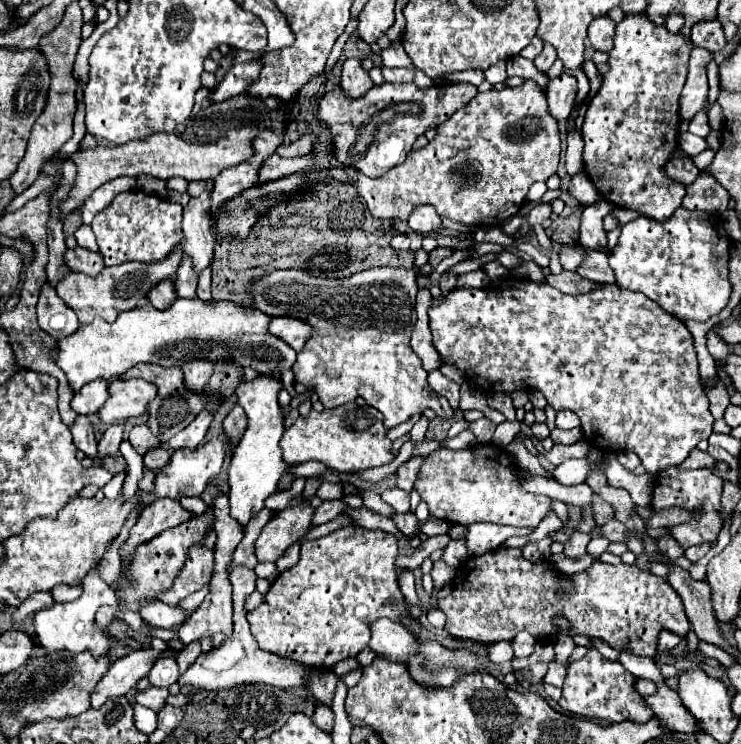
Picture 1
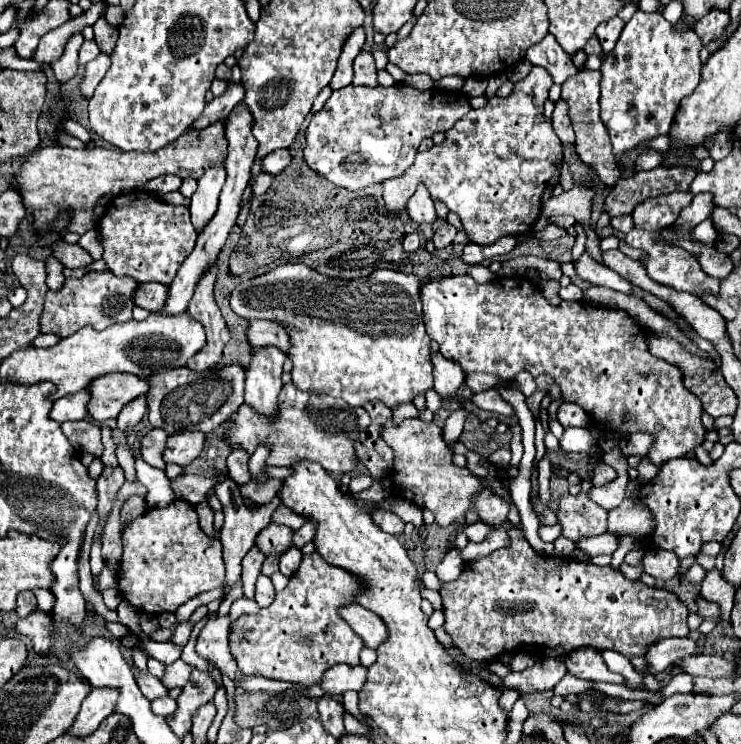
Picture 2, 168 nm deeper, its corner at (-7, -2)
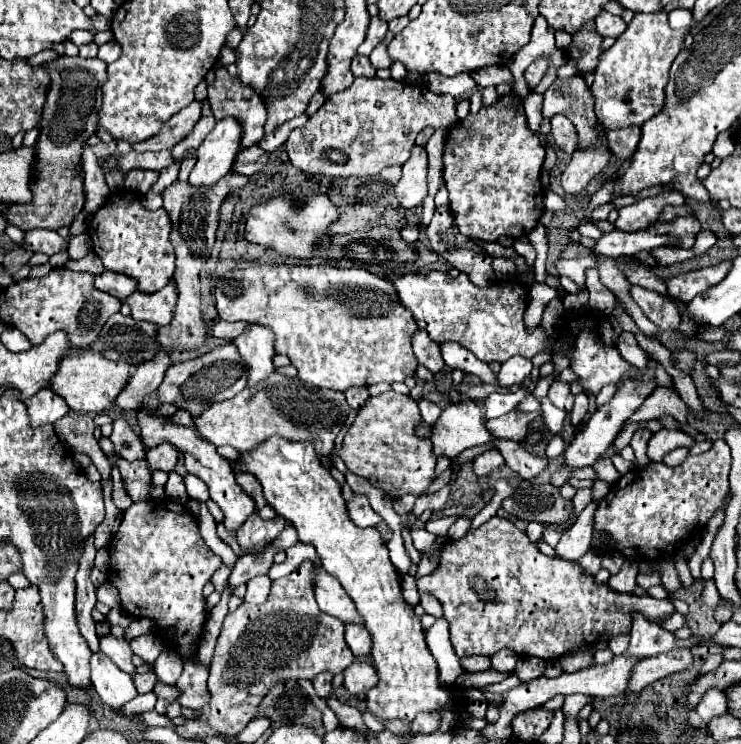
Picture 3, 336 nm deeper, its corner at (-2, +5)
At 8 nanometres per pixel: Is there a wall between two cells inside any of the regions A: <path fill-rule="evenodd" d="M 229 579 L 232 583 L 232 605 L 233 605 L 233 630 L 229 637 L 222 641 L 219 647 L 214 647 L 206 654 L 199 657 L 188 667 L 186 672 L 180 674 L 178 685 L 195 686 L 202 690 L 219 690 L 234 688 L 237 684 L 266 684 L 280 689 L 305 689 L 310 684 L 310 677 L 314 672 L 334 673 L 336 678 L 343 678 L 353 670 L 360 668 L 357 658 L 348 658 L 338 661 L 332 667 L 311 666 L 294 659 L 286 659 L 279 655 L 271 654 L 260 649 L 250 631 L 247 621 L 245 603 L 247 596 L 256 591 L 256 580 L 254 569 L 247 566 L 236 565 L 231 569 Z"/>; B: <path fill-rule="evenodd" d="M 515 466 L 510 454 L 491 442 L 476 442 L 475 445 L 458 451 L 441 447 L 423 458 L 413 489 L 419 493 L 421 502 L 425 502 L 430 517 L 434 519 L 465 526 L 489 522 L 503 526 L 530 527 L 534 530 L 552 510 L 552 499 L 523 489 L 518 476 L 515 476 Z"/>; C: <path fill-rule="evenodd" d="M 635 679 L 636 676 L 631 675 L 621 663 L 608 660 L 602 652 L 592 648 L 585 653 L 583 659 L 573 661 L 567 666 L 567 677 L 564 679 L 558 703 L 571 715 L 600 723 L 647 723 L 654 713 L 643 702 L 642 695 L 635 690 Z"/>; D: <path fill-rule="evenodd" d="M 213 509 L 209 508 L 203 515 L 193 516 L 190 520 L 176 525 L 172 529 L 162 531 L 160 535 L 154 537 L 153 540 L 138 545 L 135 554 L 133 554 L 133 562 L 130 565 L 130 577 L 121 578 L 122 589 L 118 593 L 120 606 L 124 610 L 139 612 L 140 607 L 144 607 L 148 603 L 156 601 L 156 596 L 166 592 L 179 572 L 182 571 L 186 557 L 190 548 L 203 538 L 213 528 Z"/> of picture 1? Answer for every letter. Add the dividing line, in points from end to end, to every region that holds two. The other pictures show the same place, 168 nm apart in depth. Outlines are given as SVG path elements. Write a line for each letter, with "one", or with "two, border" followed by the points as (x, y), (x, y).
A: one
B: one
C: one
D: one

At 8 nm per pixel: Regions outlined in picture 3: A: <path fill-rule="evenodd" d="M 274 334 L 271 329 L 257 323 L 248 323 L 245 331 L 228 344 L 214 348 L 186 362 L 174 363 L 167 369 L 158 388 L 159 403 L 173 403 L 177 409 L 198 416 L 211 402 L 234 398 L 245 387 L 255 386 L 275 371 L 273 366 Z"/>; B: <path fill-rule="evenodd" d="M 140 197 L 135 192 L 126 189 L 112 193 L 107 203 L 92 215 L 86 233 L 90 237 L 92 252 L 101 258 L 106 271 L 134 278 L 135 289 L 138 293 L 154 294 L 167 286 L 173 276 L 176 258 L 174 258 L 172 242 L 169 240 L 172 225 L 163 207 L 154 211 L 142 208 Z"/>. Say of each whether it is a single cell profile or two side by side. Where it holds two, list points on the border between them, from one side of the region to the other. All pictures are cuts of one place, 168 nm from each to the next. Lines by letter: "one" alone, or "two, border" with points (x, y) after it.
A: two, border (233, 341), (232, 343), (248, 369), (248, 386)
B: one

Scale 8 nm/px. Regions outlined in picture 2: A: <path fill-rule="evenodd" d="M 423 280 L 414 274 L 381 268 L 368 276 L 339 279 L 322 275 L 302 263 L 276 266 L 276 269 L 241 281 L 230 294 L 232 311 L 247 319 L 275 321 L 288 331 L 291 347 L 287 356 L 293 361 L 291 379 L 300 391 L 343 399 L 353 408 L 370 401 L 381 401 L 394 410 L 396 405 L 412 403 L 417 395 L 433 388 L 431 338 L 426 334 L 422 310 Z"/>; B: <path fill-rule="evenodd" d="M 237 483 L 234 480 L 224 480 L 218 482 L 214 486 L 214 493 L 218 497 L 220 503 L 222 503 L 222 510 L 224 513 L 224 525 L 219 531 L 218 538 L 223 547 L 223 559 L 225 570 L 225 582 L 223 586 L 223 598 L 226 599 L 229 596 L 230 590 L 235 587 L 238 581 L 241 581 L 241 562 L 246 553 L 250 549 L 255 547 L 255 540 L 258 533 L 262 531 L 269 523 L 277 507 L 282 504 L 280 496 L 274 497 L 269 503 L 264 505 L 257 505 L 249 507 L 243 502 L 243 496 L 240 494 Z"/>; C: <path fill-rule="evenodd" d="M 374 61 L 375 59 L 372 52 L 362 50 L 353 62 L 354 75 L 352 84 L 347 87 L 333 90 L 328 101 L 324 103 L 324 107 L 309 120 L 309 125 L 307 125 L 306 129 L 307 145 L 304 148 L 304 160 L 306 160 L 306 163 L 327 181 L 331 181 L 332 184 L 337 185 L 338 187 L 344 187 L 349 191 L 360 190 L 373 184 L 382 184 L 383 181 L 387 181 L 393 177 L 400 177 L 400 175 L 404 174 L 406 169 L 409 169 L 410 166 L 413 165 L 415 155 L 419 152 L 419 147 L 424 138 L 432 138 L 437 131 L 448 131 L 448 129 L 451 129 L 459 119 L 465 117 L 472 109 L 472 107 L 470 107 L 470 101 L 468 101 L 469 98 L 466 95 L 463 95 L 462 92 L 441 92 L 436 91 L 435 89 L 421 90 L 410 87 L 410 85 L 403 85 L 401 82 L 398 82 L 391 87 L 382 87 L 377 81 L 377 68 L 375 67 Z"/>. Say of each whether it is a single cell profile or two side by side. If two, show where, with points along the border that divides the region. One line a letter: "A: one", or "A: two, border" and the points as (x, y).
A: one
B: one
C: two, border (351, 84), (365, 86), (379, 84)

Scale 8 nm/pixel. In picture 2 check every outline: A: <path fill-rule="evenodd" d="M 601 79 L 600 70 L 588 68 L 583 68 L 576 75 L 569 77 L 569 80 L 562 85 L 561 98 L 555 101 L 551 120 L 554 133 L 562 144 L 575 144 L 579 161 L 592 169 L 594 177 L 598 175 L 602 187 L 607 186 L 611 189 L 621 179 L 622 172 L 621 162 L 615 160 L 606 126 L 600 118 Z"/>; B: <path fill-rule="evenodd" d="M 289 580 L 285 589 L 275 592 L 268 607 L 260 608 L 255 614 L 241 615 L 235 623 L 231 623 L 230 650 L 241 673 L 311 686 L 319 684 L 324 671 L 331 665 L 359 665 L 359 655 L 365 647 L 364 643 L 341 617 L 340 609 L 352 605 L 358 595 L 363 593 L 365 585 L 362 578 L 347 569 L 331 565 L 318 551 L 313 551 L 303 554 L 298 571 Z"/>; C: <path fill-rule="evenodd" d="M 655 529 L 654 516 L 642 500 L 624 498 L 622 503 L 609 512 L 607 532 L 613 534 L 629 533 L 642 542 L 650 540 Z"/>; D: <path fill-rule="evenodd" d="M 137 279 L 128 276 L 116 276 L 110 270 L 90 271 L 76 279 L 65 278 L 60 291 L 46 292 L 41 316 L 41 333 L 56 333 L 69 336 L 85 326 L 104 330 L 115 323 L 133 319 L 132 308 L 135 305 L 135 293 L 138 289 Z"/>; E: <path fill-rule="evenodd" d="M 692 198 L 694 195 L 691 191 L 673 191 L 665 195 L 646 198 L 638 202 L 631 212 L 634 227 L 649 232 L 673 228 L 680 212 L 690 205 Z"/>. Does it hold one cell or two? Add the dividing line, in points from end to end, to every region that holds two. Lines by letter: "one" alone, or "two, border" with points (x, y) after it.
A: two, border (560, 98), (567, 104), (575, 143)
B: one
C: one
D: one
E: one

